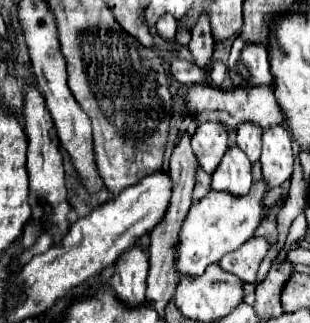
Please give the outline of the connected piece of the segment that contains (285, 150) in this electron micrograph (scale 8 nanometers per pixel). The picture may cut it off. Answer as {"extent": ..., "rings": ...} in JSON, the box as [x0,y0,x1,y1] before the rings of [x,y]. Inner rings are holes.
{"extent":[260,125,294,189],"rings":[[[276,125],[276,127],[270,127],[270,129],[264,131],[262,141],[264,141],[260,155],[262,173],[264,173],[264,179],[270,183],[270,189],[276,189],[286,179],[290,179],[290,175],[292,175],[292,161],[294,161],[292,139],[290,139],[290,133],[284,125]]]}

